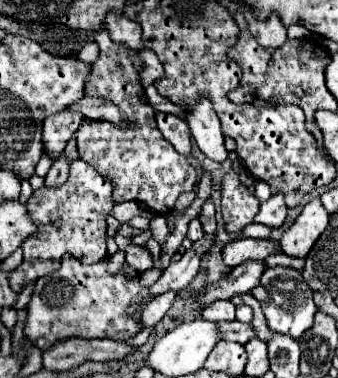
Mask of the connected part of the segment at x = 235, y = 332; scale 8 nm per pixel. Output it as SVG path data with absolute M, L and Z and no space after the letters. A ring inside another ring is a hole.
M233 320L233 322L217 322L217 324L219 324L219 328L223 328L223 340L247 344L251 338L255 338L255 332L253 332L251 324L241 324L237 320Z

